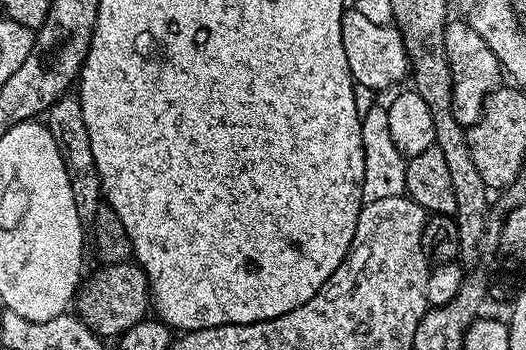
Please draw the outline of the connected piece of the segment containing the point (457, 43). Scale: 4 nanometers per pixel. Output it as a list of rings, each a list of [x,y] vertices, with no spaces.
[[[450,20],[445,27],[447,59],[453,76],[451,111],[455,111],[455,123],[463,127],[474,125],[481,118],[485,101],[502,84],[503,70],[495,51],[487,47],[481,35],[469,25],[468,20]]]

